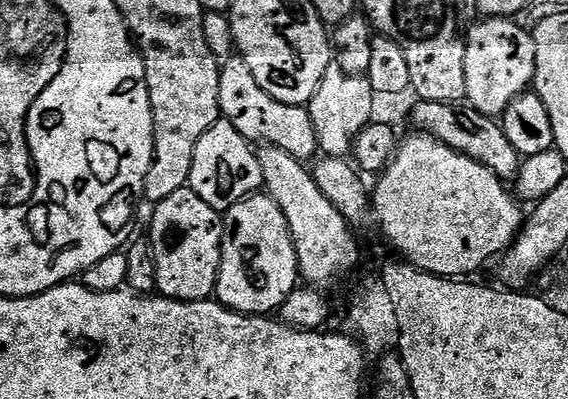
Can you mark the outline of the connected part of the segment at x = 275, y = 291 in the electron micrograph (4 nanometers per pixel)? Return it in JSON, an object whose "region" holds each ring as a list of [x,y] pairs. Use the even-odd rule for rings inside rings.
{"region":[[[259,192],[240,200],[231,210],[225,211],[216,287],[217,301],[227,306],[229,310],[235,310],[241,314],[270,316],[281,311],[284,300],[288,300],[288,296],[296,289],[299,282],[296,248],[290,235],[288,220],[284,220],[284,212],[280,212],[280,204],[276,204],[276,200],[272,200],[265,192]]]}

